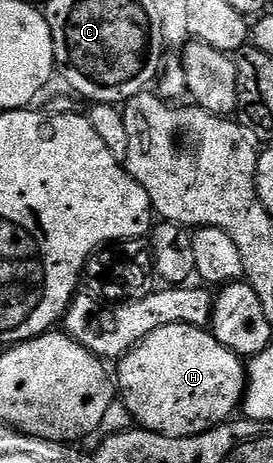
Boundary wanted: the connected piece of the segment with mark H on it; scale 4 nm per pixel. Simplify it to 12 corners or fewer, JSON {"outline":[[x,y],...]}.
{"outline":[[204,327],[122,355],[134,424],[176,439],[230,422],[247,367]]}

